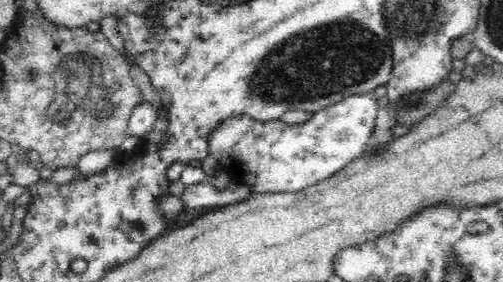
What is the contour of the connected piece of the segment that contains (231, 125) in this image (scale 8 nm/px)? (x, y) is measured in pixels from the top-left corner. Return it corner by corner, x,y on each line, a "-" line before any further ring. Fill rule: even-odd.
368,93
353,95
335,105
323,107
320,111
313,112
309,122
293,127
287,126
281,119
257,122
249,116
230,118
212,132
209,138
209,155
219,161
233,184
244,184
249,187
251,194
302,191
323,179
333,177
337,171
349,166
353,159
357,159
365,151
365,145
374,133
379,111
377,100

